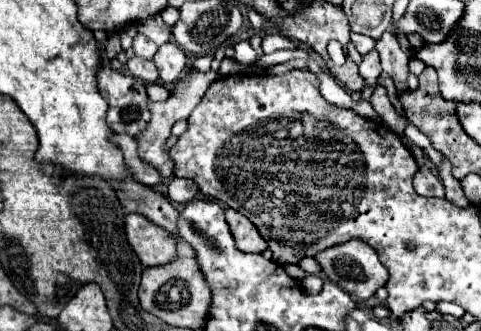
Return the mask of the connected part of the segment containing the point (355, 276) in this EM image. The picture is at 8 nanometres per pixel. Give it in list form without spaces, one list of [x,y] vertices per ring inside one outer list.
[[[350,240],[340,246],[326,248],[324,252],[316,254],[316,260],[320,262],[322,272],[330,282],[342,286],[342,290],[346,290],[348,294],[352,294],[358,300],[372,298],[376,294],[376,290],[386,284],[386,278],[388,278],[388,270],[380,264],[378,254],[362,240]]]

